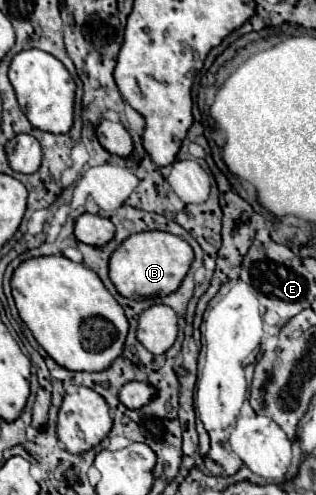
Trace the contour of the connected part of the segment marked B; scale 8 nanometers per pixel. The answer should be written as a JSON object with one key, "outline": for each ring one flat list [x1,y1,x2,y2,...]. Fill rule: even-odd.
{"outline":[[145,231,125,239,121,247,111,255,109,277,117,287,117,291,127,299,163,297,179,289,191,263,193,263,193,249,187,241,165,231]]}

